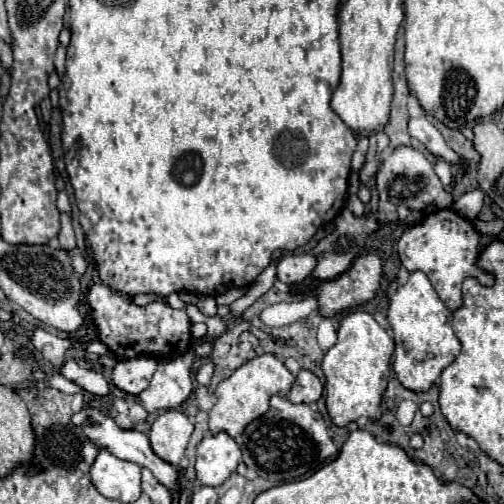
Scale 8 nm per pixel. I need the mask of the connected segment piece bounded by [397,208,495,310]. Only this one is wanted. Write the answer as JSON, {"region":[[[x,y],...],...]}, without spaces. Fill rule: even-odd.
{"region":[[[451,208],[435,210],[417,226],[407,228],[397,242],[397,254],[401,264],[407,268],[407,272],[421,270],[431,280],[443,304],[451,310],[457,310],[463,306],[461,284],[465,278],[475,276],[485,286],[492,286],[495,282],[493,275],[485,273],[480,268],[477,271],[477,256],[479,256],[477,228],[473,226],[471,220],[463,218],[459,212]]]}

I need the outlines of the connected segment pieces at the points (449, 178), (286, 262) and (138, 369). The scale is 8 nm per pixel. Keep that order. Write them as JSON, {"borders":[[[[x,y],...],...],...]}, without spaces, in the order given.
{"borders":[[[[437,160],[437,164],[435,164],[435,172],[437,172],[441,184],[443,184],[445,188],[451,188],[451,184],[453,184],[453,168],[451,168],[447,162]]],[[[287,254],[277,264],[277,280],[285,284],[303,282],[315,268],[315,256],[311,254]]],[[[137,356],[137,358],[131,358],[131,360],[121,360],[113,368],[111,380],[123,392],[141,394],[149,386],[151,376],[155,372],[155,366],[157,366],[157,362],[153,358],[145,358],[145,356]]]]}

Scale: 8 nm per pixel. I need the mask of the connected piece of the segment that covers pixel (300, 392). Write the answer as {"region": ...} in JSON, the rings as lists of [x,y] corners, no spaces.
{"region":[[[301,370],[291,392],[289,392],[289,400],[293,404],[301,404],[301,402],[311,404],[311,402],[317,402],[321,398],[321,394],[323,394],[321,380],[313,372]]]}

